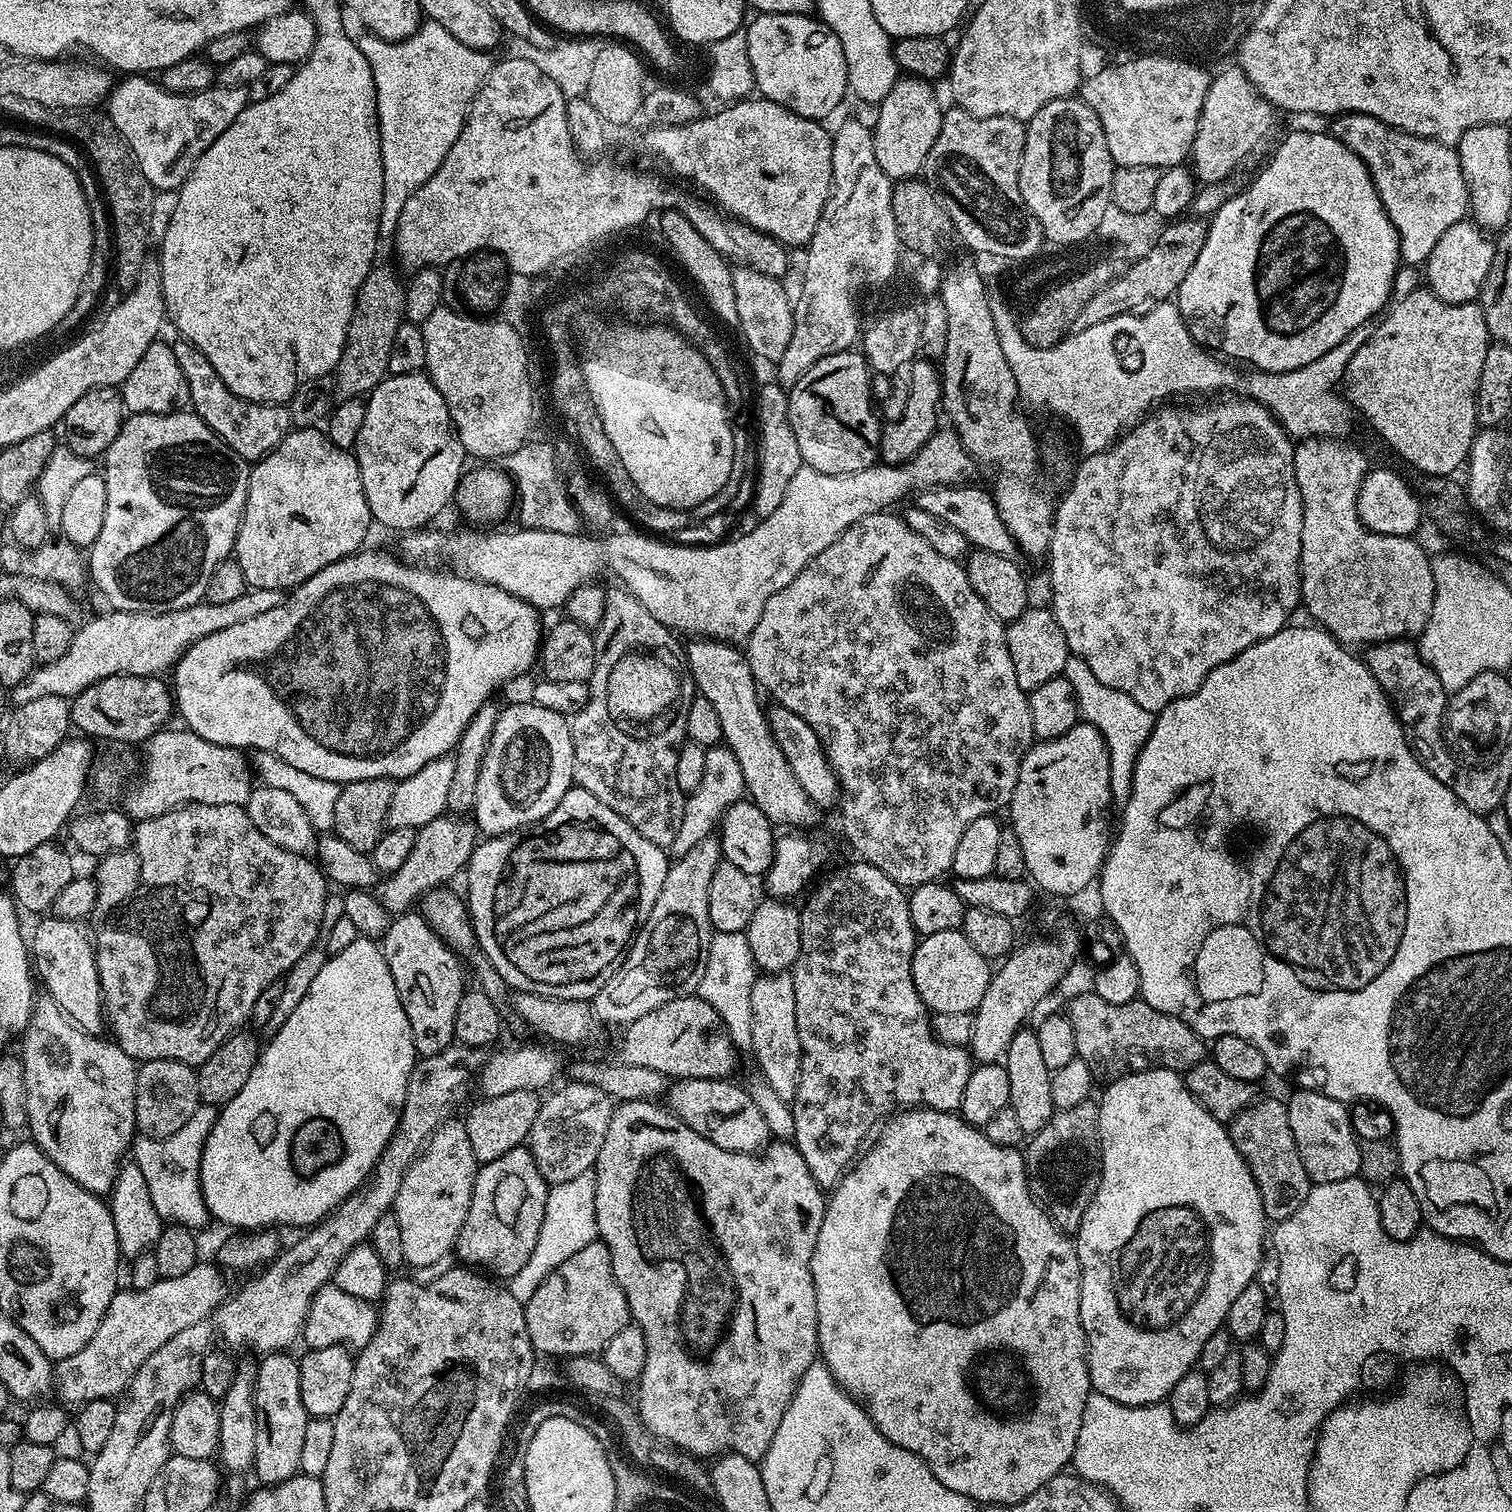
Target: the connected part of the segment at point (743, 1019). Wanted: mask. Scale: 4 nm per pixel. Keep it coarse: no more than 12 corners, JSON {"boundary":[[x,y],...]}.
{"boundary":[[716,932],[698,995],[751,1042],[758,977],[744,932]]}

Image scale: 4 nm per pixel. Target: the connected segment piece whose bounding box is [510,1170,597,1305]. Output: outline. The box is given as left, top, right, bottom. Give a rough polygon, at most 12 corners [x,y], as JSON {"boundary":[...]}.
{"boundary":[[589,1170],[551,1185],[534,1254],[510,1277],[514,1298],[597,1239]]}

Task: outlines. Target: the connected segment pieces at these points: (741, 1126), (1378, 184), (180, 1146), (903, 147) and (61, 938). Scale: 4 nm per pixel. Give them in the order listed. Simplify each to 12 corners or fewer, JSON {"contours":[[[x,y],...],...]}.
{"contours":[[[728,1078],[676,1080],[666,1107],[722,1146],[770,1140],[751,1091]],[[1361,112],[1330,135],[1362,158],[1423,265],[1470,212],[1459,151]],[[201,1104],[182,1130],[137,1135],[142,1170],[161,1221],[209,1223],[200,1159],[217,1109]],[[901,75],[875,109],[874,155],[893,182],[919,177],[944,112]],[[51,914],[32,936],[43,991],[81,1030],[106,1028],[96,949]]]}

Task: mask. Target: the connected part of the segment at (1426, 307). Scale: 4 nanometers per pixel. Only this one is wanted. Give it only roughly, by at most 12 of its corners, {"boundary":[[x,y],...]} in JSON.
{"boundary":[[1396,300],[1342,392],[1418,473],[1476,437],[1479,303]]}

